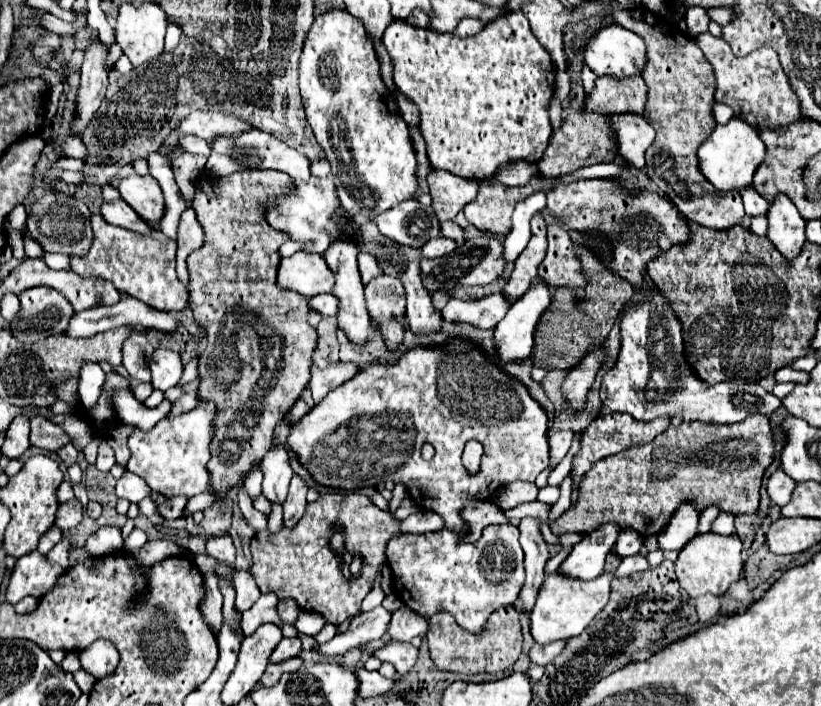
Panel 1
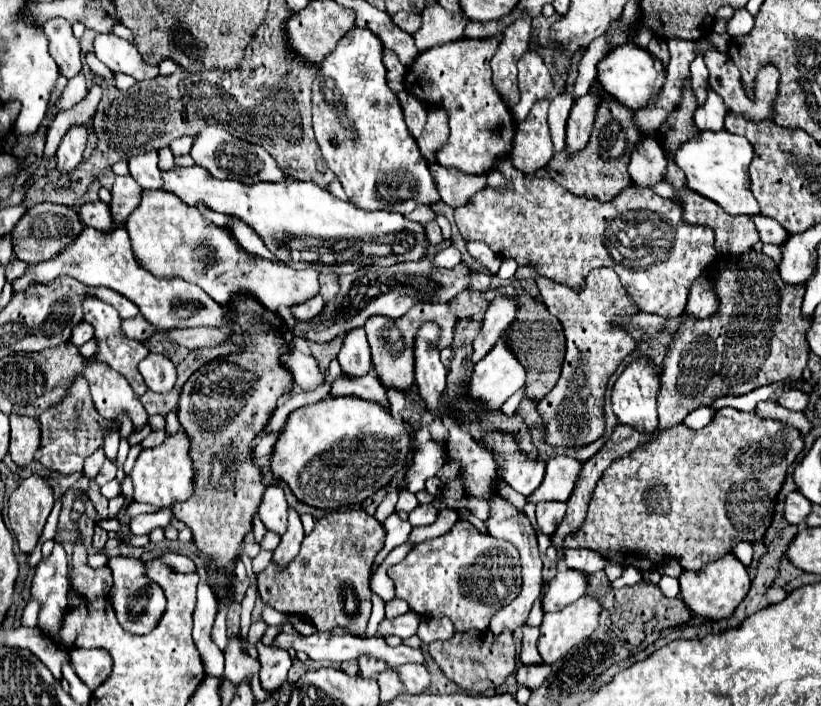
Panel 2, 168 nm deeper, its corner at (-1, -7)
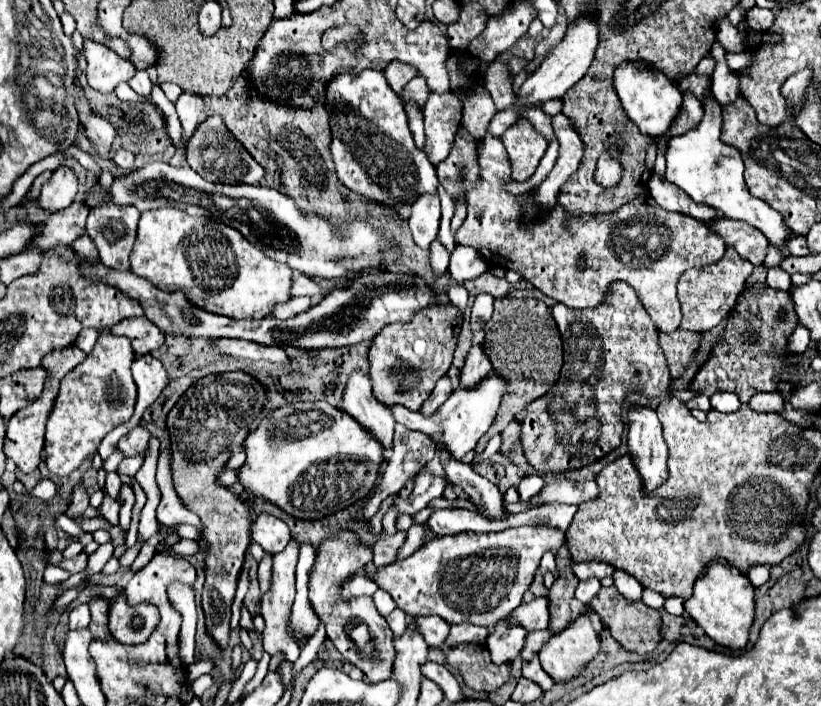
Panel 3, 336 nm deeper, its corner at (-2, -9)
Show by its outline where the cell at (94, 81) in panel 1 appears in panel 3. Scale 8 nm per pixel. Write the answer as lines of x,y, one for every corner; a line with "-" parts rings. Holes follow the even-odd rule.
70,168
54,170
52,178
42,186
38,206
46,212
60,212
74,202
78,180

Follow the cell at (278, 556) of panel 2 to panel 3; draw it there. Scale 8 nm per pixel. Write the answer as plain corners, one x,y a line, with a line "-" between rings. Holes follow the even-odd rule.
290,540
290,544
284,548
284,552
278,552
274,556
272,586
262,596
262,604
260,604
260,616
266,622
266,628
262,632
264,650
270,656
284,654
284,660
288,660
288,662
296,662
296,658
300,656
300,644
296,642
296,638
292,636
292,630
290,630
290,608
294,602
294,568
296,568
296,562
298,562
298,544
294,540

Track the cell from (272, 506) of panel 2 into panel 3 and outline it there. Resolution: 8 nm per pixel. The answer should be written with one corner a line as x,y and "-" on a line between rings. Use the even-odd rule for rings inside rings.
260,514
252,526
252,540
258,542
264,552
274,556
282,552
290,542
290,530
282,520
268,514

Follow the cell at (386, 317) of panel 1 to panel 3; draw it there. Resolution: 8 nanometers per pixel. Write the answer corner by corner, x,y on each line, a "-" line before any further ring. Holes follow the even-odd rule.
434,304
416,312
408,324
390,324
386,326
370,346
370,380
376,400
384,406
406,406
412,412
418,412
424,400
432,394
436,382
446,376
452,354
458,342
454,332
460,332
462,318
458,316
456,306
440,308

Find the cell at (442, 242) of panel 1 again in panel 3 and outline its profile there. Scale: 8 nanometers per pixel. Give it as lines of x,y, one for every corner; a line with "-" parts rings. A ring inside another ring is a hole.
456,246
456,250
452,252
448,270
456,282
466,282
482,276
488,270
488,266
490,264
474,248

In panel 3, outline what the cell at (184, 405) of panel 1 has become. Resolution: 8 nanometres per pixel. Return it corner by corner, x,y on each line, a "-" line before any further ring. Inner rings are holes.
132,456
132,458
124,458
120,464
118,464
118,468
116,468
116,472
122,476
122,474
126,474
126,476
134,476
138,470
140,470
140,466
142,466
142,462
144,462
144,458
142,456

